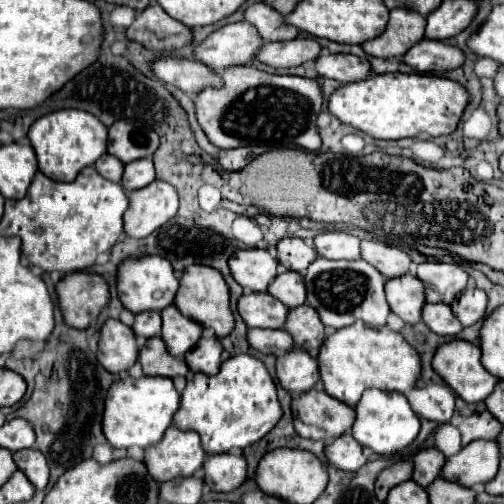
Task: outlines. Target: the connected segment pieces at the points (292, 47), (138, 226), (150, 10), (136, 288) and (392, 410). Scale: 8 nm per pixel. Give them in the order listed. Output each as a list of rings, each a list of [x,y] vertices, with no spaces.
[[[294,38],[286,42],[266,42],[260,46],[256,60],[272,68],[292,68],[314,62],[320,56],[320,44],[314,38]]]
[[[162,180],[130,194],[130,208],[124,214],[124,232],[132,238],[146,238],[164,226],[178,212],[178,190]]]
[[[150,4],[126,28],[126,36],[150,50],[170,54],[170,50],[188,44],[192,32],[182,22],[170,18],[158,4]]]
[[[142,256],[138,260],[124,260],[118,268],[118,296],[130,312],[138,314],[144,310],[164,310],[174,302],[178,290],[178,278],[172,270],[172,264],[160,256]]]
[[[366,390],[356,406],[356,422],[352,426],[352,436],[362,444],[372,448],[376,454],[394,454],[410,446],[420,432],[420,420],[410,408],[404,394]]]

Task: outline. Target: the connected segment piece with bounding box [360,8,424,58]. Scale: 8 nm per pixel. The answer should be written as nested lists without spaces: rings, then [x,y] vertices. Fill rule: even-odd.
[[[392,8],[390,10],[390,20],[386,24],[386,30],[378,38],[366,40],[360,46],[370,56],[378,56],[378,58],[400,58],[404,54],[404,50],[408,50],[408,46],[414,46],[422,38],[424,38],[424,18],[420,14],[416,14],[414,10],[408,10],[408,8]]]

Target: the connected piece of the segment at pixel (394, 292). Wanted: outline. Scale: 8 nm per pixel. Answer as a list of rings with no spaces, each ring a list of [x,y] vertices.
[[[404,274],[400,278],[390,278],[386,286],[386,298],[394,314],[398,314],[406,324],[416,326],[422,322],[422,308],[426,304],[424,282],[414,274]]]

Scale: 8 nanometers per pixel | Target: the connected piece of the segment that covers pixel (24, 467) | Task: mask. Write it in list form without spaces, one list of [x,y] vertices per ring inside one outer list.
[[[36,448],[18,450],[14,454],[14,462],[26,474],[26,478],[34,484],[36,490],[46,488],[48,478],[50,478],[50,468],[48,468],[48,462],[46,462],[44,454],[40,454],[40,450],[36,450]]]

